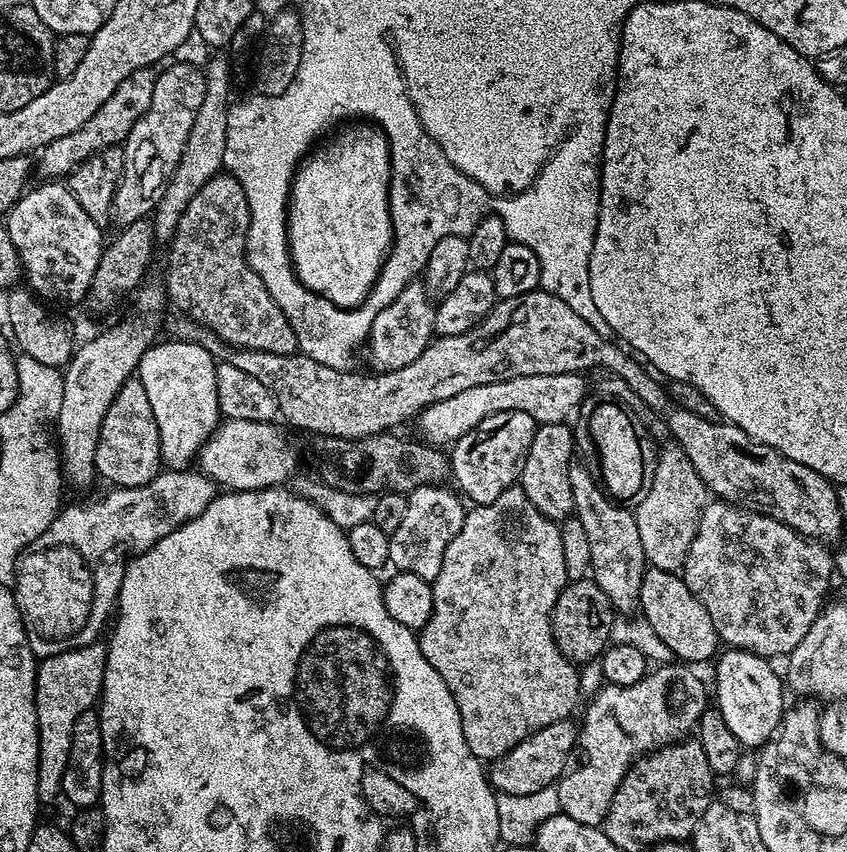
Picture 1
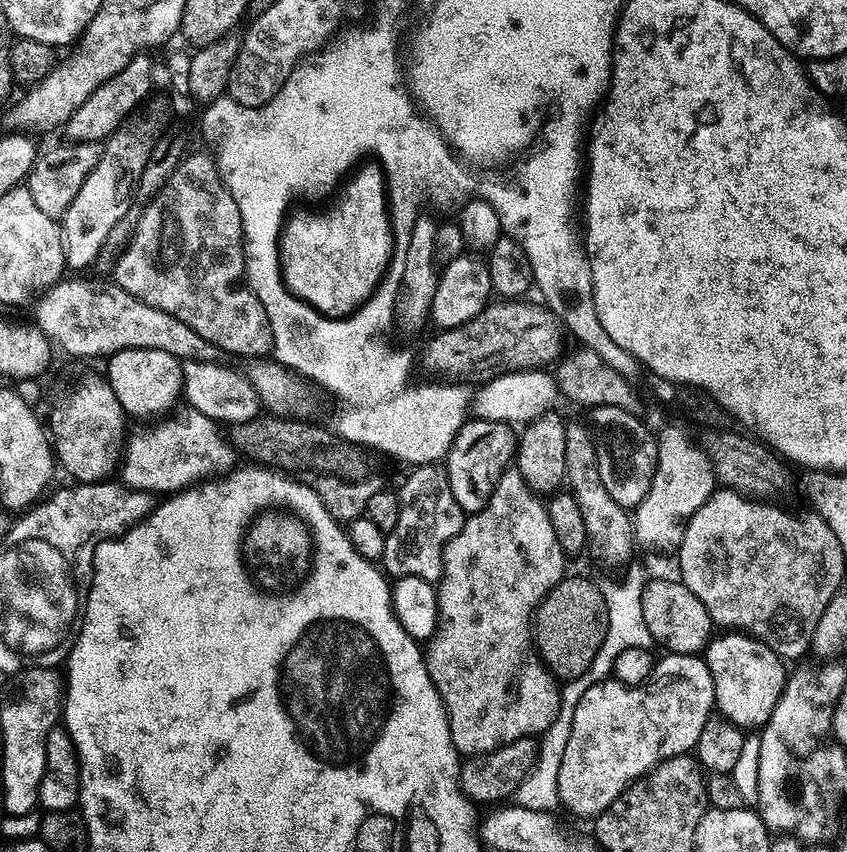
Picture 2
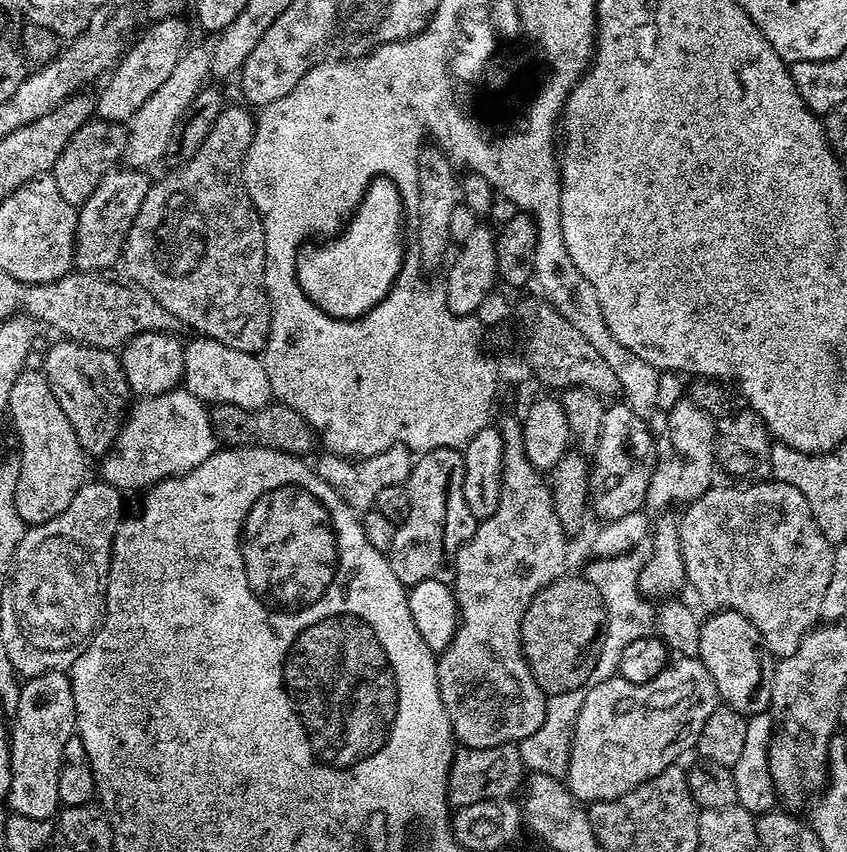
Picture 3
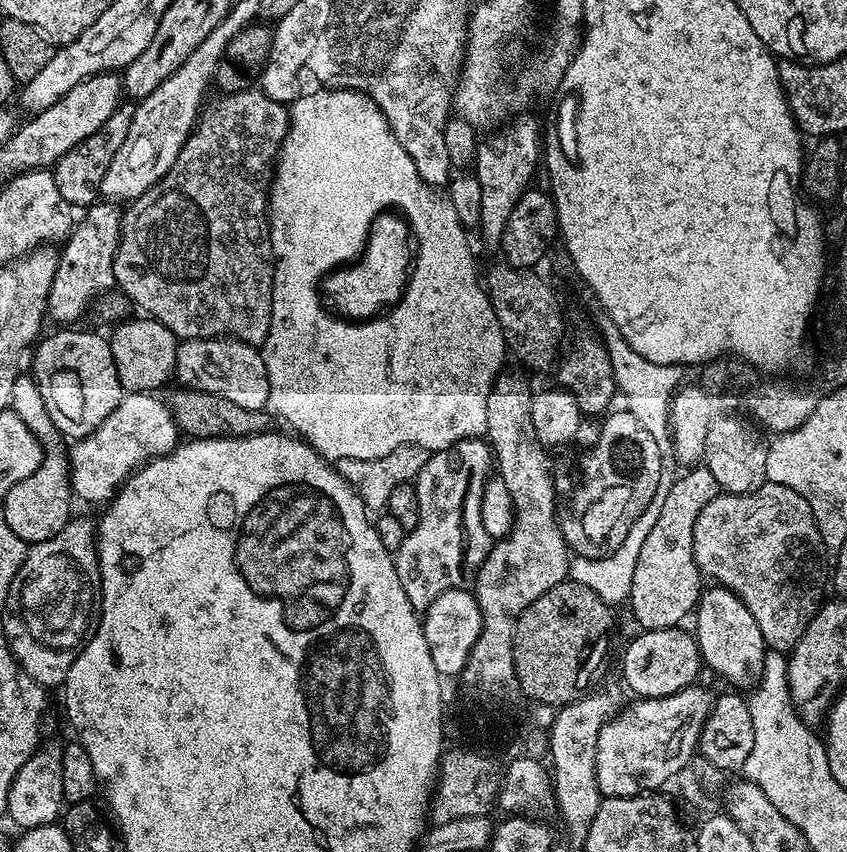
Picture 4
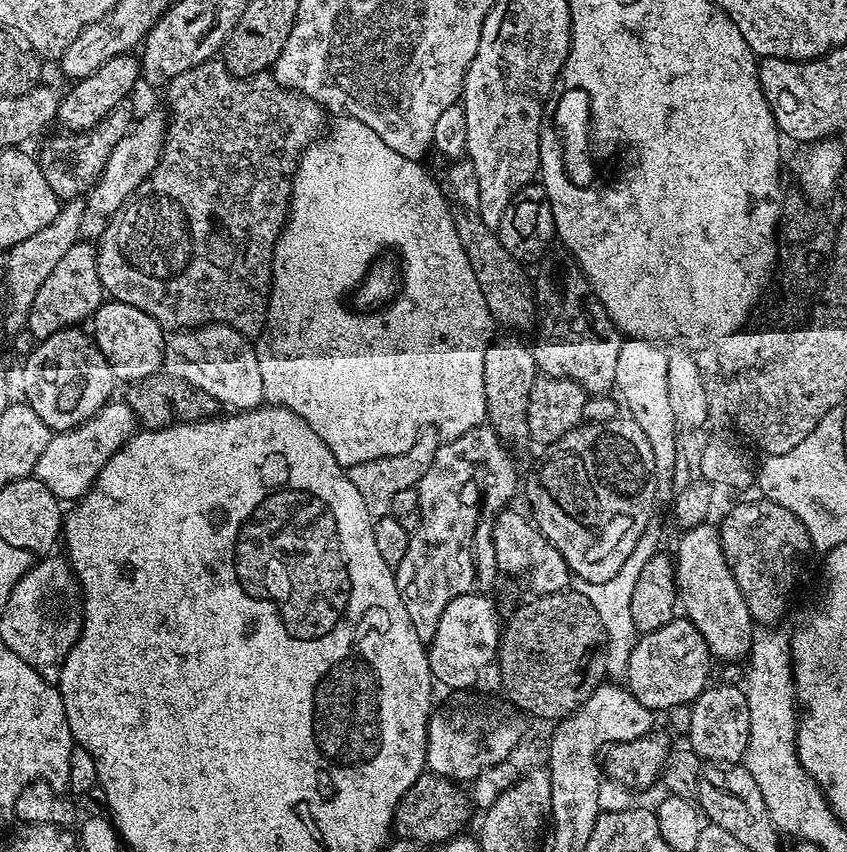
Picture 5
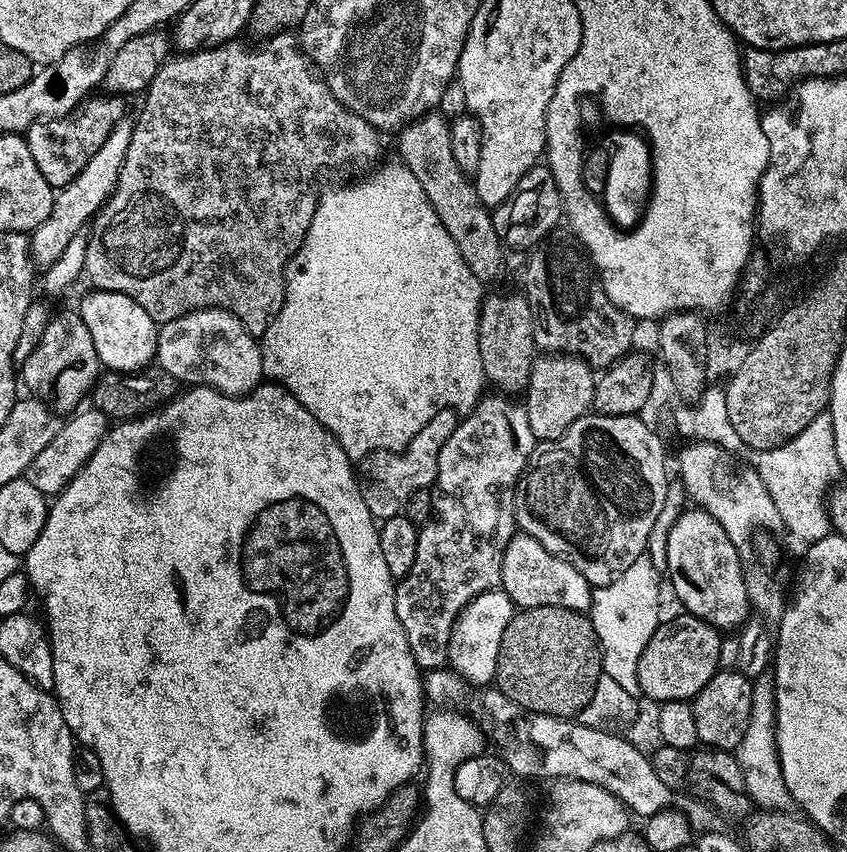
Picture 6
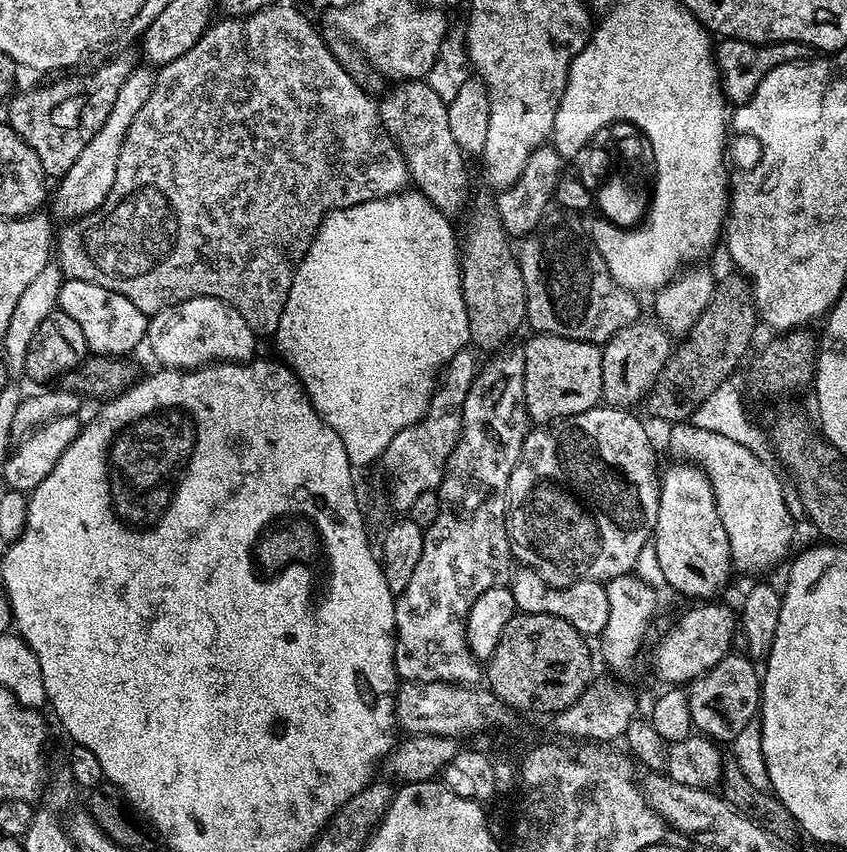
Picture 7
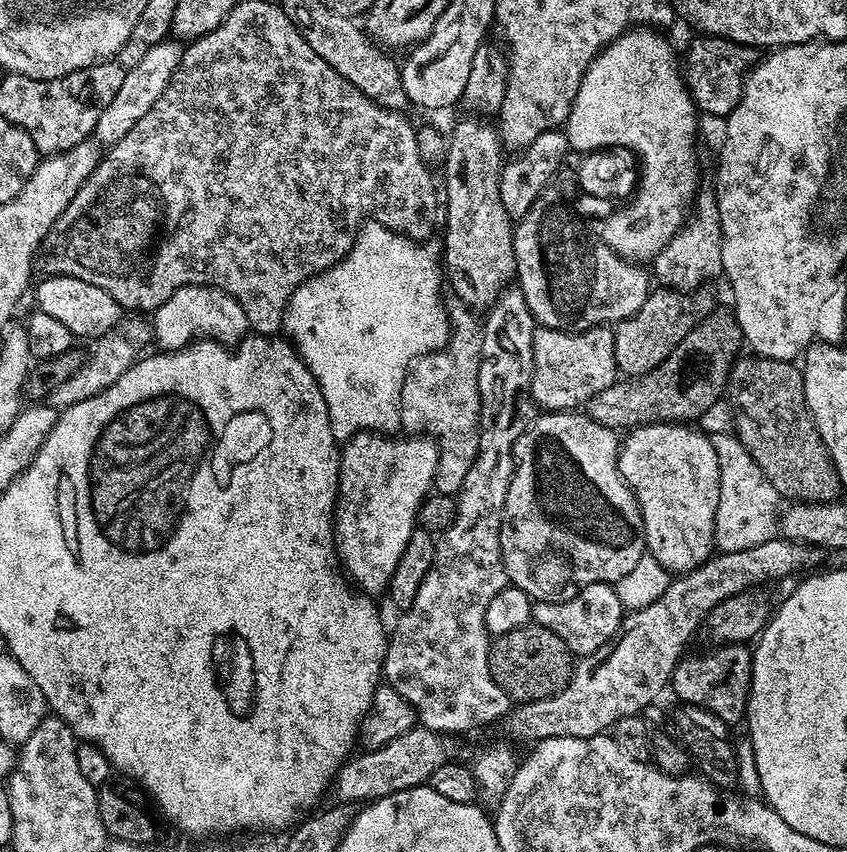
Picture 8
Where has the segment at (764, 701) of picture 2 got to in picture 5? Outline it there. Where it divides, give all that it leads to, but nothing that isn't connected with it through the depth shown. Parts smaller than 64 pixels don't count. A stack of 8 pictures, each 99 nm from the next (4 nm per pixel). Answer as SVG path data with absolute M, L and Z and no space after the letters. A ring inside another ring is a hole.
M705 522L680 532L674 553L678 600L682 610L684 606L683 615L691 620L702 638L706 638L706 646L713 657L720 662L736 662L747 657L754 621L724 557L720 533L710 525Z

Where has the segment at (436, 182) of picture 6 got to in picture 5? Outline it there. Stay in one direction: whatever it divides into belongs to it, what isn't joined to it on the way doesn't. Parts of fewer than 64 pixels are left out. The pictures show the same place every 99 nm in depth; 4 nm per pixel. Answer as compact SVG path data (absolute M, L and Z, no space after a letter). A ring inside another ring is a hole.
M461 211L455 217L458 237L461 238L462 248L466 256L470 258L470 265L474 269L474 275L478 278L479 286L482 286L482 295L486 298L493 321L497 325L505 324L505 329L520 330L516 328L533 327L537 319L536 293L533 281L523 263L502 246L497 229L486 226L482 218L475 211Z

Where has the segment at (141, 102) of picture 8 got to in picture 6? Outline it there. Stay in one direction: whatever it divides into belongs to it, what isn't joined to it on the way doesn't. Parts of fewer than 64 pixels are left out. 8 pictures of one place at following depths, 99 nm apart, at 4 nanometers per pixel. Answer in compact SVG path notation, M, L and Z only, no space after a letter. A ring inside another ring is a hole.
M131 119L120 120L118 126L114 126L114 130L110 130L110 138L106 138L106 142L102 142L102 146L98 146L94 158L90 158L90 162L86 162L86 166L82 166L82 172L78 174L78 178L74 178L74 182L70 182L65 188L61 188L55 193L50 218L46 218L46 222L42 222L42 226L38 226L30 234L30 255L33 265L39 266L41 269L50 267L62 254L62 250L69 245L72 237L85 231L86 225L92 217L104 207L109 196L115 193L116 183L132 141L133 127Z

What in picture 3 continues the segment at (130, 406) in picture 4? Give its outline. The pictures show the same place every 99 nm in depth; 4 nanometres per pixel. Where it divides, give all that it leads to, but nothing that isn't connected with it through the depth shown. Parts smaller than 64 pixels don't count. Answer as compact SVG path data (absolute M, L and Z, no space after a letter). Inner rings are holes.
M177 386L171 392L163 392L158 396L146 396L135 401L132 413L126 416L119 435L112 445L111 451L99 461L103 483L119 488L121 493L128 494L135 488L147 490L161 480L170 480L173 476L185 476L194 470L206 458L210 458L218 448L218 437L212 427L209 409L203 400L190 394L187 388Z

